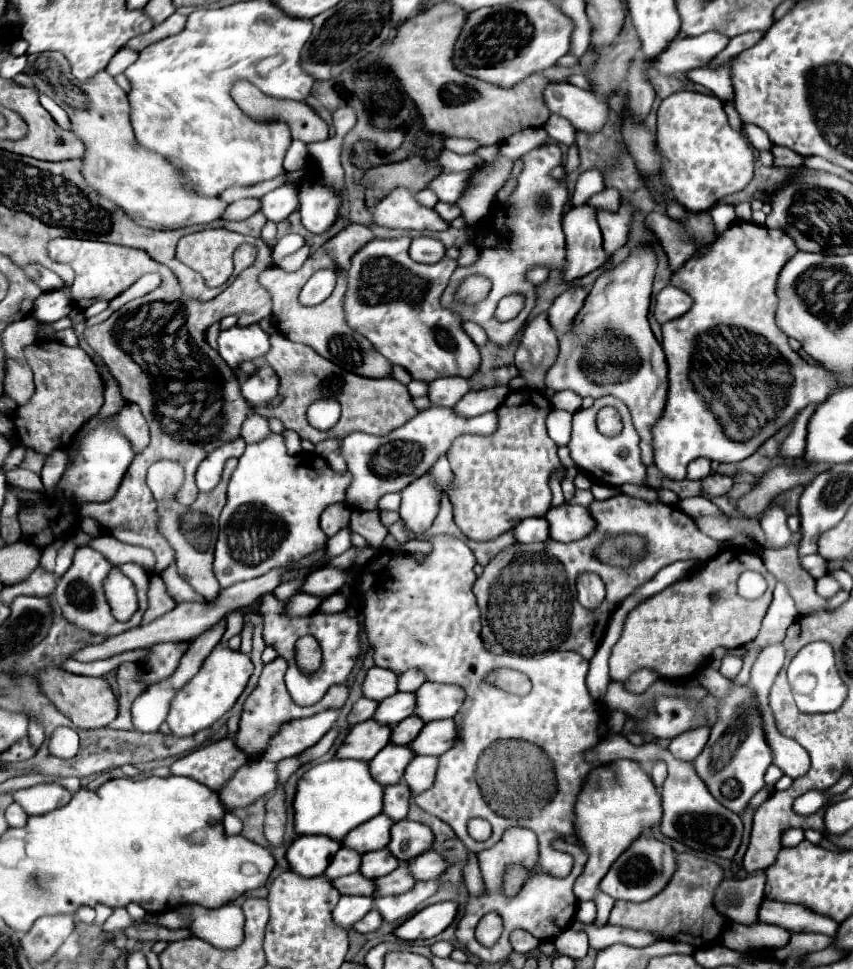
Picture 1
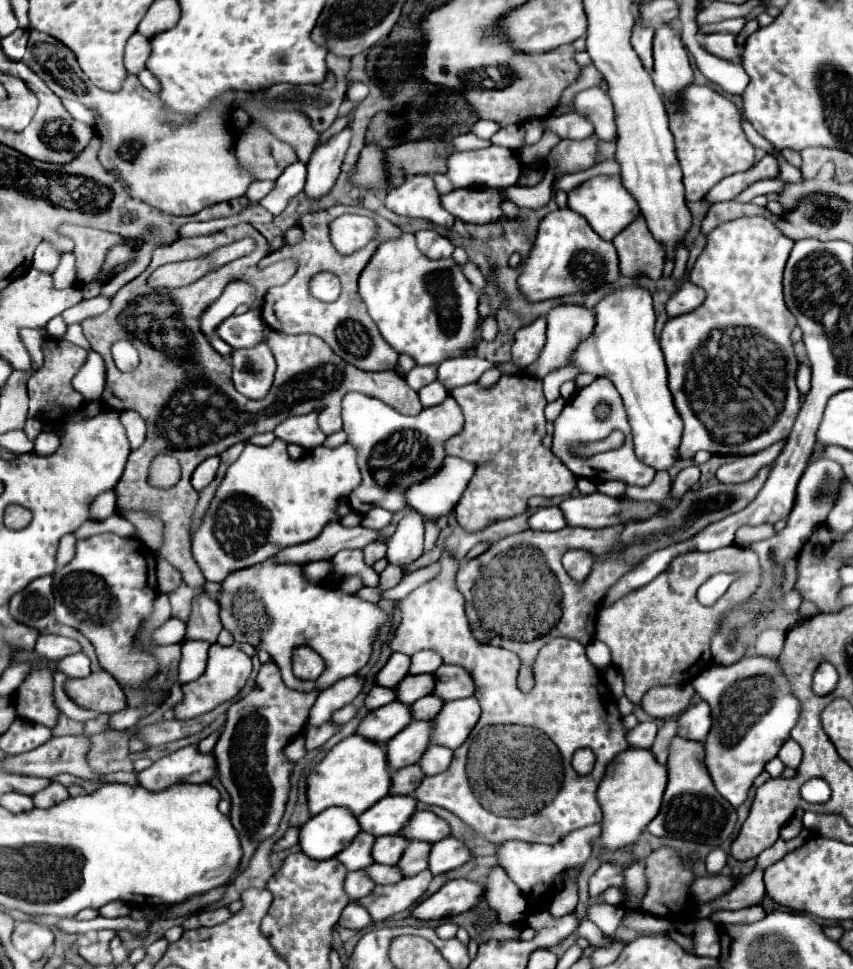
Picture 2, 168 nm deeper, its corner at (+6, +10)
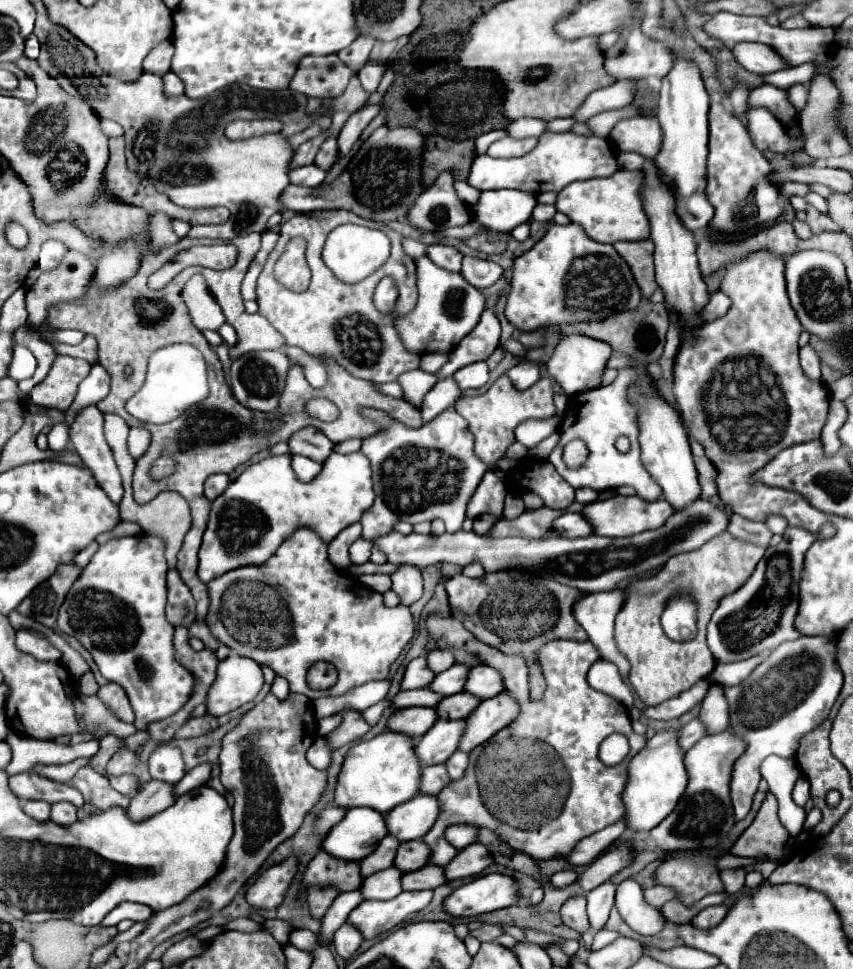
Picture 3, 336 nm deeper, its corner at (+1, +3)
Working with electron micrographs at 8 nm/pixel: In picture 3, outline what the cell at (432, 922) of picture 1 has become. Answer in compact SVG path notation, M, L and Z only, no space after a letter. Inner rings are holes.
M490 873L456 889L446 901L444 909L454 917L474 917L496 909L510 907L518 901L514 877Z

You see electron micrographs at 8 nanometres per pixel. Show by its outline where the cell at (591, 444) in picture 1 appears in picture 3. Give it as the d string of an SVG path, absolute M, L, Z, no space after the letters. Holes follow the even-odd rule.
M620 369L618 377L614 379L614 383L568 397L564 419L558 425L560 443L552 451L548 461L556 467L556 471L568 483L572 483L572 487L590 487L594 491L604 491L604 489L618 489L620 485L632 485L636 489L636 493L646 501L654 501L654 499L658 499L662 495L660 485L646 471L640 457L638 407L628 397L628 387L632 387L636 383L636 379L640 379L636 371ZM620 436L633 437L633 439L630 439L632 449L628 453L620 453L614 447L614 441ZM570 439L582 439L586 443L586 447L588 447L588 459L578 469L568 469L564 465L564 461L562 461L562 449L564 449L566 443L570 443Z

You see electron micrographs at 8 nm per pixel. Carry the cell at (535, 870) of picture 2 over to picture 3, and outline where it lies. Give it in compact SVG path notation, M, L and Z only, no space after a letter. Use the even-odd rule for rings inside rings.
M624 817L616 821L616 825L608 825L608 829L602 829L586 839L582 839L576 849L566 857L570 863L592 863L602 851L606 851L616 839L620 839L626 833L628 825L624 825Z

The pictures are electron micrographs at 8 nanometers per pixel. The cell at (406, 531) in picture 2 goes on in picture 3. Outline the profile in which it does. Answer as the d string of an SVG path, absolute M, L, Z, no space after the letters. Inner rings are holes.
M404 565L392 575L392 591L400 597L400 605L410 607L422 597L422 575L418 567Z

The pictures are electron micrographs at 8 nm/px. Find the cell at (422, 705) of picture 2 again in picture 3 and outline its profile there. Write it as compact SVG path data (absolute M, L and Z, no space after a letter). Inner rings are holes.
M456 693L456 695L450 695L450 697L444 697L436 709L438 709L438 715L442 719L466 719L476 707L480 705L480 697L472 697L472 693Z

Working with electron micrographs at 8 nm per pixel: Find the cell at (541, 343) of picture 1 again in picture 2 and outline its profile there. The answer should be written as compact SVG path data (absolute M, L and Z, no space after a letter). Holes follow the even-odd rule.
M539 316L529 326L523 326L515 332L515 344L511 346L511 354L513 362L521 370L525 370L529 364L535 362L535 358L539 358L545 346L545 328L547 328L545 316Z

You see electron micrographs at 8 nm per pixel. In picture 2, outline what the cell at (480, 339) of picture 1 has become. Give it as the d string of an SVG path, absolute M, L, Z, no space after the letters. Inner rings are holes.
M493 316L487 318L487 322L483 322L483 326L479 328L479 332L481 332L483 340L493 340L495 334L497 334L497 322L495 322L495 318Z

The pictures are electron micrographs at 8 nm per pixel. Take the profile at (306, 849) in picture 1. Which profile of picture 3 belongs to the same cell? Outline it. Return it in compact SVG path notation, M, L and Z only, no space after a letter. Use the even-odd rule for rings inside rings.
M348 809L346 817L326 835L322 849L340 859L362 861L386 835L386 817L376 809Z

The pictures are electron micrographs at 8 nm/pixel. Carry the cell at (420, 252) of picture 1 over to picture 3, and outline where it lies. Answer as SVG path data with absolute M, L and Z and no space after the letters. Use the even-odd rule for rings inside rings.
M430 245L428 247L428 257L442 269L450 271L450 273L460 273L460 265L462 265L462 253L456 247L448 247L448 245Z

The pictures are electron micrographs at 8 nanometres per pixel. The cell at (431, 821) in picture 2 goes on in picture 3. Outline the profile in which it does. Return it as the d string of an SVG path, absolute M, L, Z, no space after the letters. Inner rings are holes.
M452 825L446 829L446 839L456 849L464 849L466 845L476 843L476 833L478 833L476 825Z

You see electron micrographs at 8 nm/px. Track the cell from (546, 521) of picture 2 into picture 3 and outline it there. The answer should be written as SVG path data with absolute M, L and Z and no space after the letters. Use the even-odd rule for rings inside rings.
M566 511L554 521L554 529L560 531L562 537L588 537L594 533L592 525L582 513Z

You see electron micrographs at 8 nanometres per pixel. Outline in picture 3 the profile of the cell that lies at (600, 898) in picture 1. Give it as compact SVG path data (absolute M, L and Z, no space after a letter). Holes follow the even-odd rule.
M626 879L618 885L616 909L636 933L656 935L664 927L664 917L660 909L654 909L644 903L642 887L634 879Z

